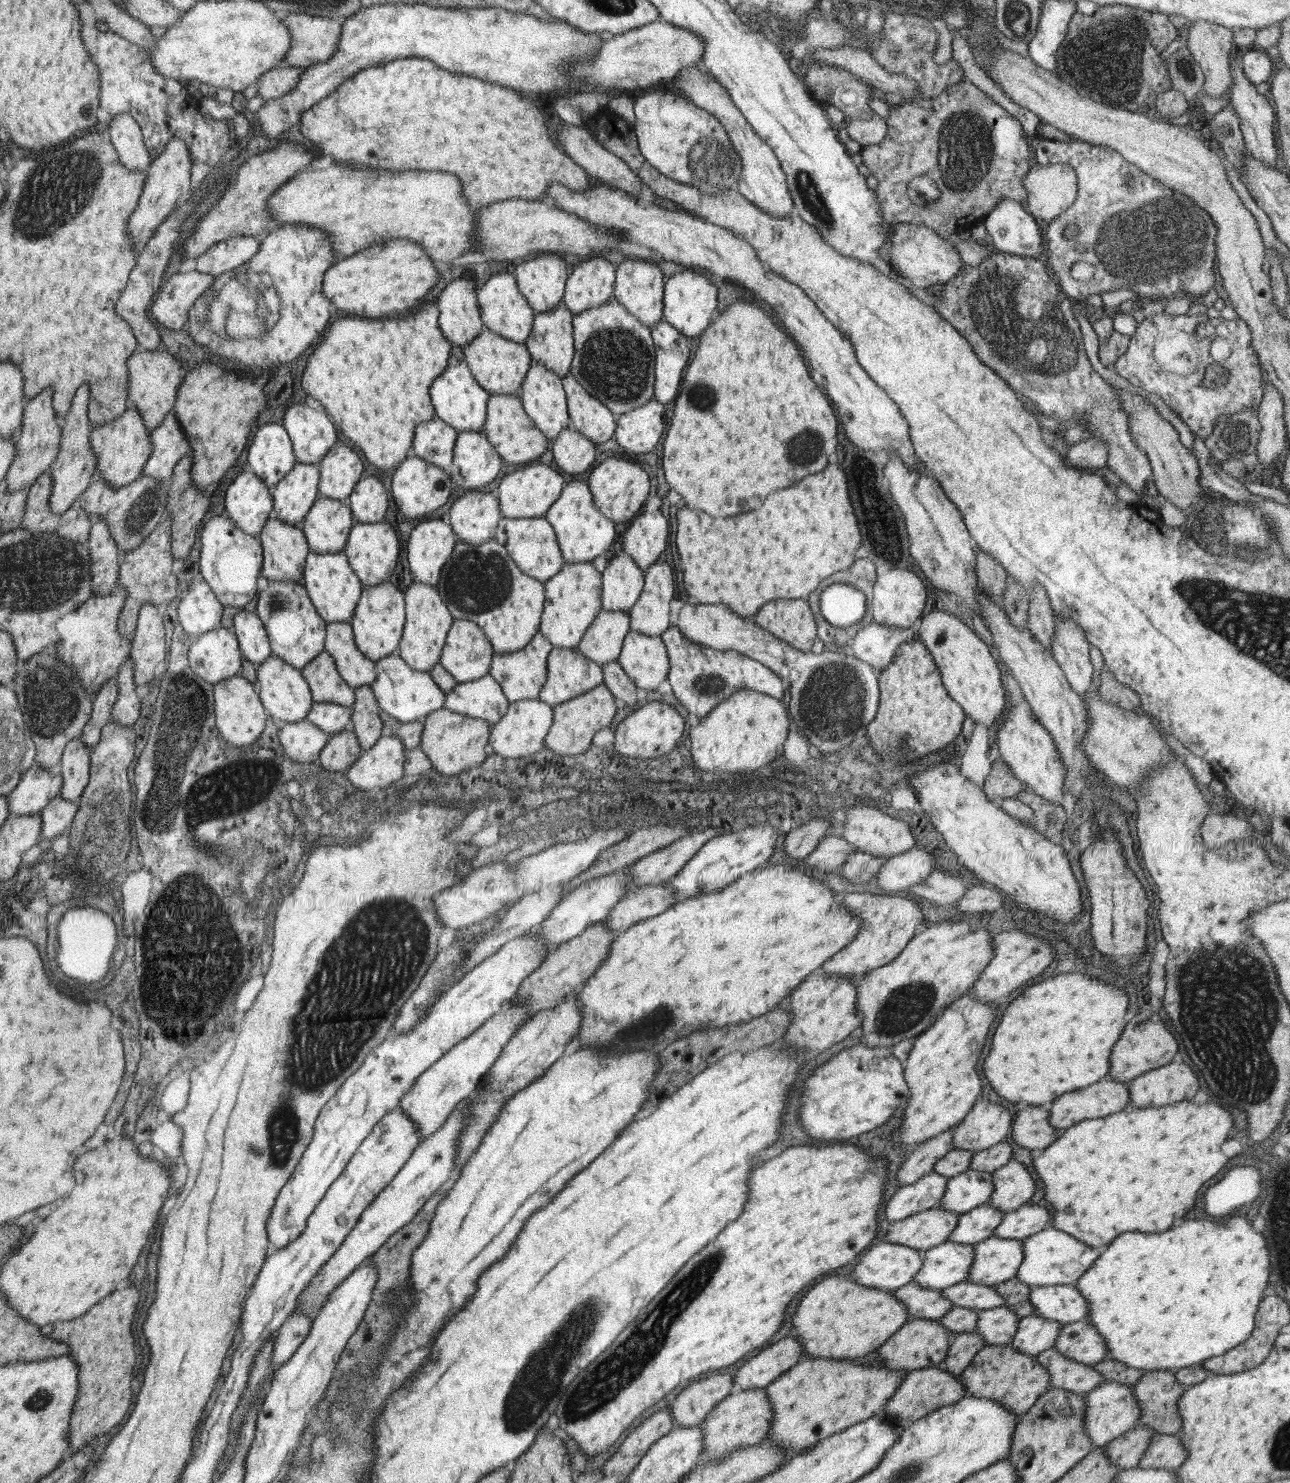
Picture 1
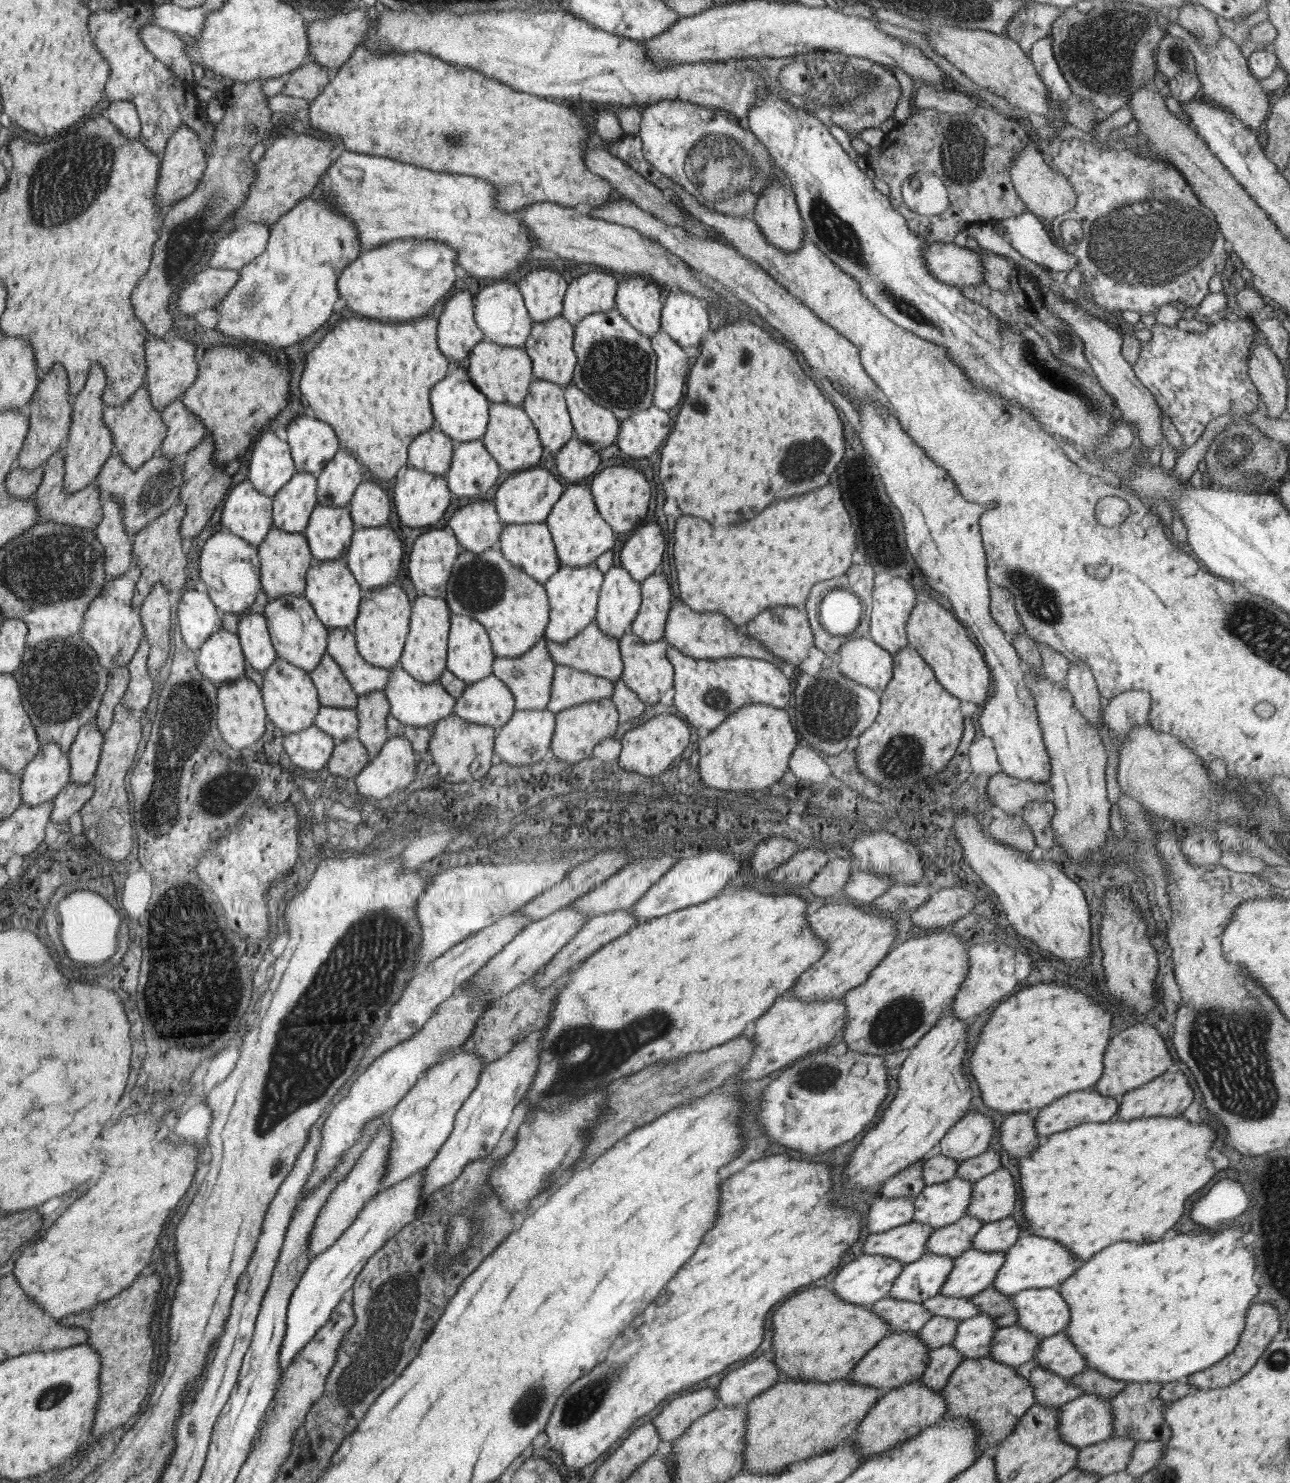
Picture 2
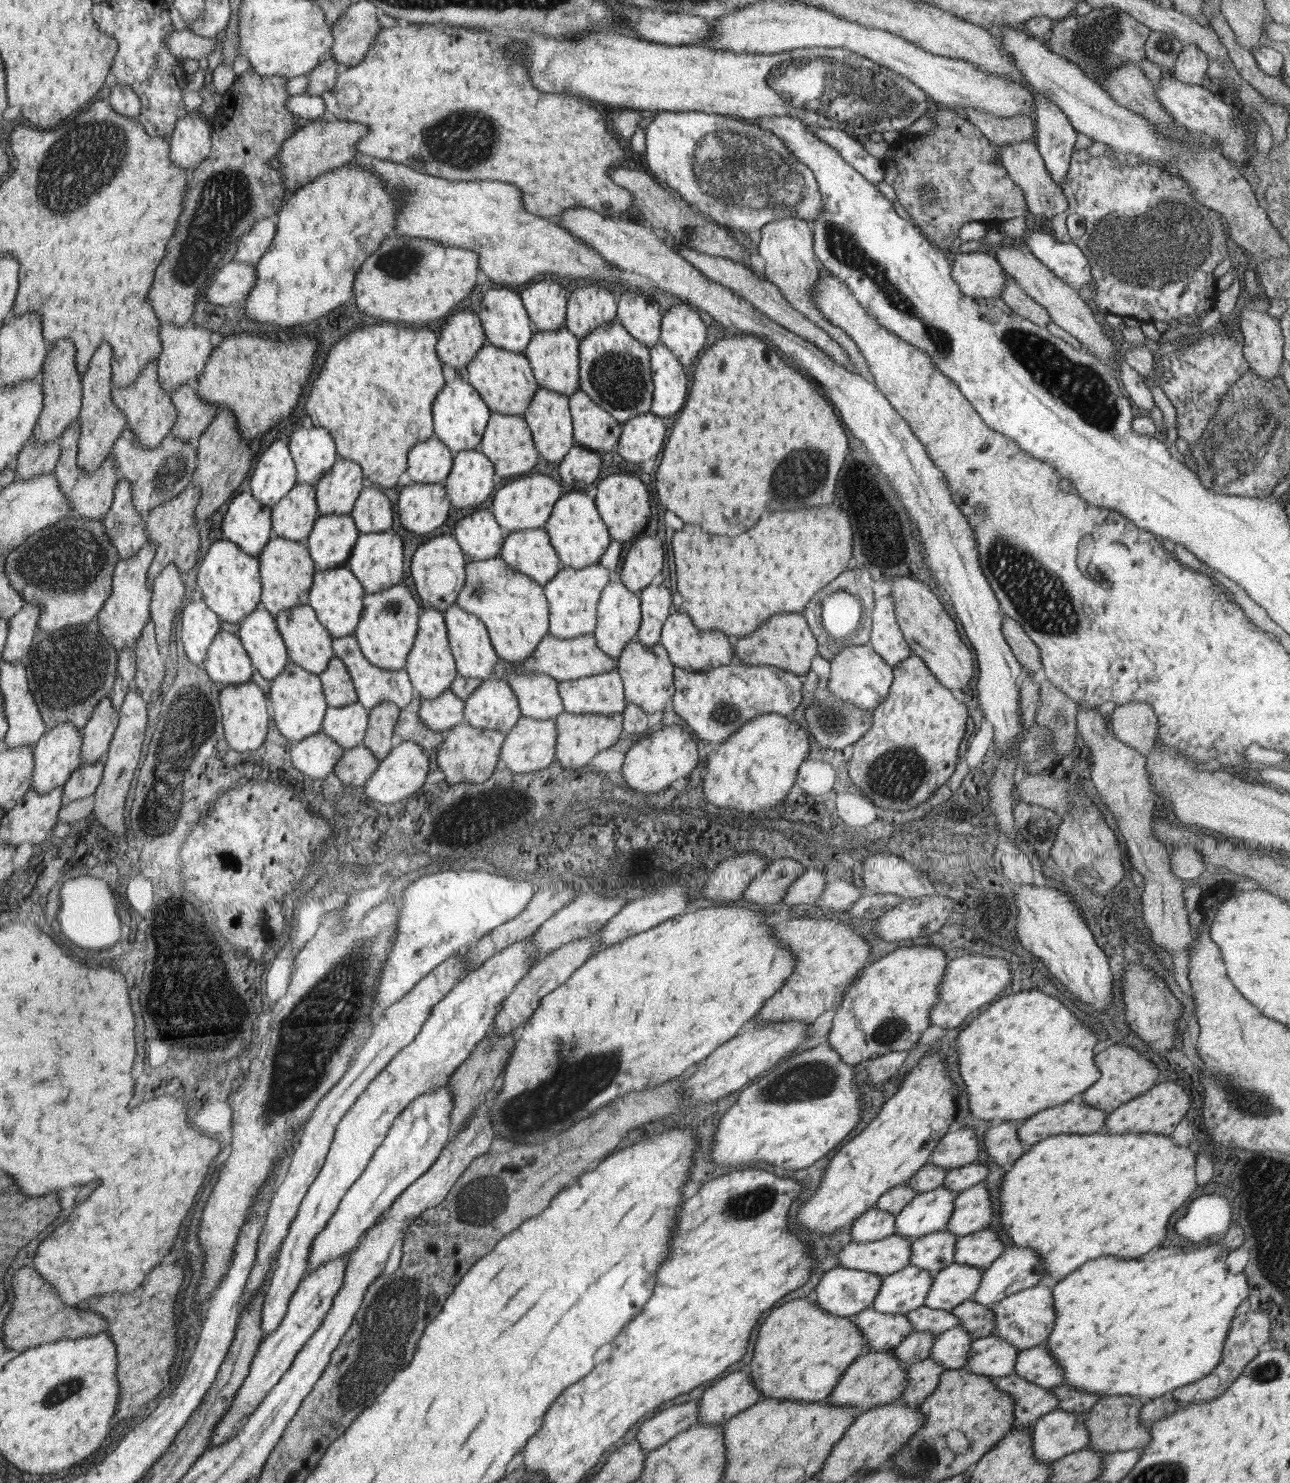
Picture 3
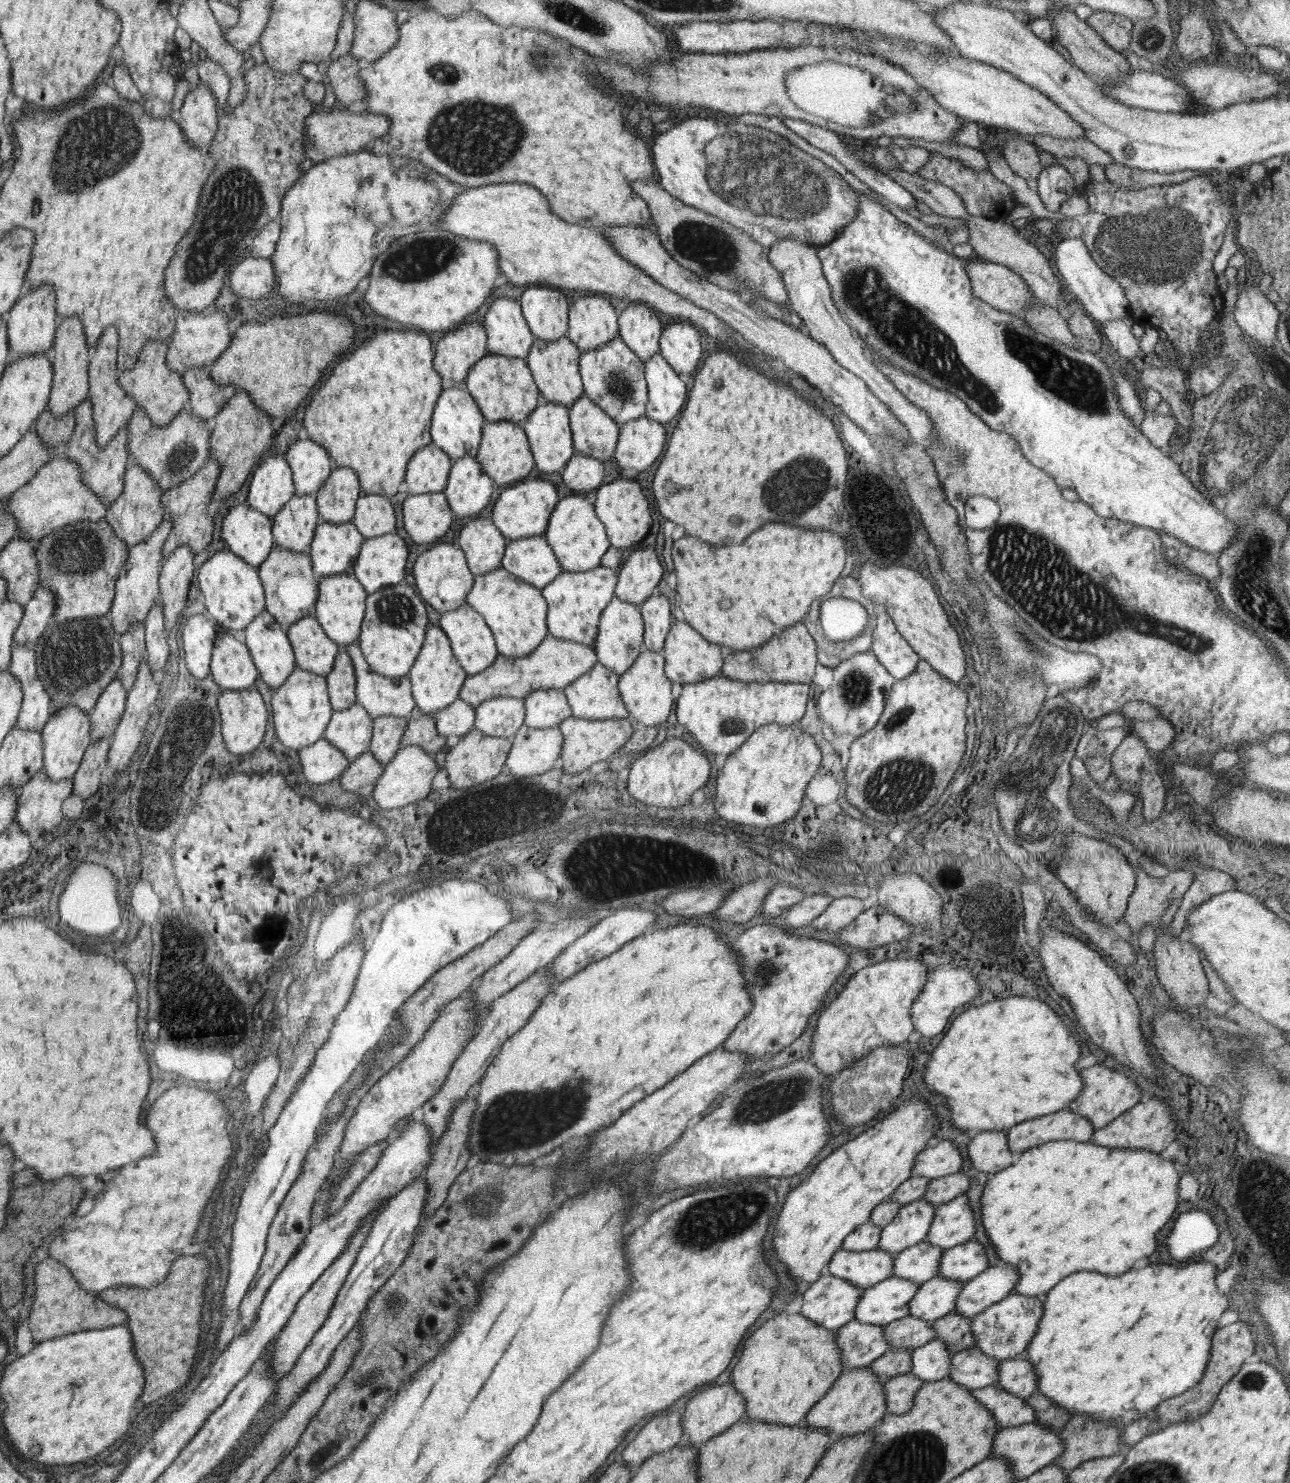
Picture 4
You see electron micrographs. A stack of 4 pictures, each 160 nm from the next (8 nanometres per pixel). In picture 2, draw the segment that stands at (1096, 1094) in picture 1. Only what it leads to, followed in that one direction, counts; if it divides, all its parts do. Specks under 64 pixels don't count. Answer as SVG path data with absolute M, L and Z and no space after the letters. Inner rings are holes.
M1092 1088L1065 1094L1049 1106L1041 1108L1034 1117L1037 1136L1049 1136L1085 1122L1101 1123L1112 1120L1118 1099L1101 1096Z

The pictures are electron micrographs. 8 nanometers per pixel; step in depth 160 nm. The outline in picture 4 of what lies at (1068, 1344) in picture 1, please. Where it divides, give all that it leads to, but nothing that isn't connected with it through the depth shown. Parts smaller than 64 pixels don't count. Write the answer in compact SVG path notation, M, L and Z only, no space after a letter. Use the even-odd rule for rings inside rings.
M1024 1354L999 1361L994 1384L997 1384L999 1389L1025 1400L1037 1390L1033 1365Z

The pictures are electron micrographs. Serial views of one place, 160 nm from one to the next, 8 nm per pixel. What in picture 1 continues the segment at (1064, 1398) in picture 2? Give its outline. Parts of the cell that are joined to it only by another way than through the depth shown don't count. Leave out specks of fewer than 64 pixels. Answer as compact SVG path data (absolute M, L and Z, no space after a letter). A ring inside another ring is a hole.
M1049 1348L1040 1352L1034 1358L1039 1364L1042 1364L1046 1368L1049 1377L1049 1390L1061 1389L1069 1392L1073 1392L1077 1395L1085 1396L1093 1388L1099 1386L1104 1378L1100 1375L1100 1372L1093 1370L1090 1365L1079 1364L1070 1358L1065 1358L1062 1354L1056 1352L1054 1348Z

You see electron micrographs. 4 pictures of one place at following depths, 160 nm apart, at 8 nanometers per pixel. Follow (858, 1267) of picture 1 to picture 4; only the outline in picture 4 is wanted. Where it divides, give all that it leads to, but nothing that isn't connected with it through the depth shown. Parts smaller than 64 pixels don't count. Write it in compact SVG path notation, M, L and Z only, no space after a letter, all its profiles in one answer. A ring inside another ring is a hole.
M827 1273L803 1289L799 1314L817 1326L835 1331L853 1319L861 1288Z

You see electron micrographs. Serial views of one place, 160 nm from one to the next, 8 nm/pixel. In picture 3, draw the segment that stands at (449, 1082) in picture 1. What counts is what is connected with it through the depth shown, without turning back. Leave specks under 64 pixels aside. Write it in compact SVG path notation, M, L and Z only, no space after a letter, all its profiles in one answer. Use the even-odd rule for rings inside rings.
M448 1082L436 1090L430 1090L420 1094L416 1098L413 1098L413 1102L409 1103L409 1106L403 1110L401 1114L395 1118L390 1125L388 1134L380 1145L376 1148L368 1165L364 1168L364 1172L356 1178L351 1188L347 1190L343 1197L341 1197L340 1204L336 1206L336 1212L332 1214L327 1224L319 1233L316 1234L315 1240L312 1242L311 1249L308 1252L309 1264L306 1267L306 1273L316 1270L321 1267L323 1263L327 1263L328 1260L333 1260L338 1256L344 1256L348 1254L350 1250L355 1249L359 1244L359 1240L366 1229L371 1228L376 1221L379 1220L379 1216L384 1210L387 1210L392 1202L412 1184L423 1173L432 1166L436 1161L436 1158L440 1156L441 1149L449 1141L451 1136L449 1132L450 1118L448 1114L453 1110L453 1098L448 1090Z

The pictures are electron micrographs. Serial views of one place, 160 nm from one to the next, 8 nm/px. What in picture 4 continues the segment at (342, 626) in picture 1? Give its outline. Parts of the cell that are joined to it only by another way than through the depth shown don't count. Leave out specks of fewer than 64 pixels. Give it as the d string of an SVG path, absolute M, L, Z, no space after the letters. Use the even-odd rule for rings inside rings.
M348 644L344 650L352 659L356 675L356 702L363 707L371 718L378 716L399 716L406 717L416 707L416 701L412 698L411 679L405 675L401 677L387 677L375 674L363 657L360 647Z

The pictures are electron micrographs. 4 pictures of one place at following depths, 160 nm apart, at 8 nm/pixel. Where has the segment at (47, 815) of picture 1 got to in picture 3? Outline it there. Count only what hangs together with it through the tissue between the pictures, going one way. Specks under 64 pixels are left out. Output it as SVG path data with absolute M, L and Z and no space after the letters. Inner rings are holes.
M101 755L95 762L81 764L63 784L62 806L72 800L83 799L94 794L102 777L102 766L105 762Z

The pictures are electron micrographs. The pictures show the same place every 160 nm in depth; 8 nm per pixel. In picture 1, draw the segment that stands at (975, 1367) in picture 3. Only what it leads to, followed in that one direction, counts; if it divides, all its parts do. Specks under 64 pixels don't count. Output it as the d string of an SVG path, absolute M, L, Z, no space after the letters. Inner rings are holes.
M1035 1314L1020 1317L1009 1343L1017 1352L1036 1356L1051 1348L1061 1327L1058 1322L1045 1320Z

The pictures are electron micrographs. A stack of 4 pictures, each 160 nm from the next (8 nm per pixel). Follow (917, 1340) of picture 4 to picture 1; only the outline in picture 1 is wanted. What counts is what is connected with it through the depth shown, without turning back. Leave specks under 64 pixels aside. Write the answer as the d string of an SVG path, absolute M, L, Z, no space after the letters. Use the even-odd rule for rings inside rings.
M966 1279L940 1291L952 1306L962 1306L971 1310L987 1310L1002 1306L1004 1298L995 1292L994 1286L973 1284Z

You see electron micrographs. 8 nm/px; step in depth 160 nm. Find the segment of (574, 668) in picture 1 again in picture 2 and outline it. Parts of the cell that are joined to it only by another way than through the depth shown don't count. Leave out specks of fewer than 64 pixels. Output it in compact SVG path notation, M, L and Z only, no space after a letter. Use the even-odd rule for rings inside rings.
M557 664L546 709L553 714L584 702L610 698L613 683L606 678Z

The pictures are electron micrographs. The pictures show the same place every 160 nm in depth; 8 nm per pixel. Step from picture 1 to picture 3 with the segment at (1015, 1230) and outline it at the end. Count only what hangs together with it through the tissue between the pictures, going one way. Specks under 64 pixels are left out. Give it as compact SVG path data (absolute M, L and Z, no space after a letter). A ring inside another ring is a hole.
M987 1227L955 1241L952 1262L985 1270L1005 1249L995 1231Z

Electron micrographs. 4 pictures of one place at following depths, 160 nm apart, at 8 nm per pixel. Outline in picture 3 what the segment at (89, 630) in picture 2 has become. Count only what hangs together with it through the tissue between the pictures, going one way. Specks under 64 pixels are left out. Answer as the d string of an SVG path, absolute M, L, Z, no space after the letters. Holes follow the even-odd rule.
M147 543L131 557L117 562L112 572L112 594L96 614L95 621L100 633L109 639L118 652L123 647L132 649L136 647L136 638L143 632L145 623L150 618L149 605L152 590L147 588L147 568L152 565L153 552L156 552L155 543Z

